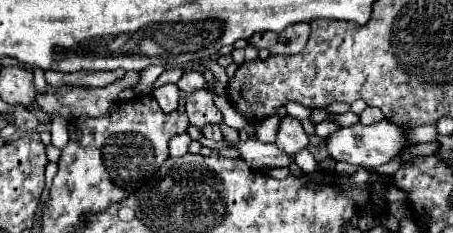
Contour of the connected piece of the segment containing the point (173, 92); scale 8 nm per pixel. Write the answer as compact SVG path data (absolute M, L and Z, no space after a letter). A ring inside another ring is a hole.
M172 83L162 85L162 87L158 87L152 95L156 97L158 105L160 105L162 111L166 111L166 113L170 113L170 111L174 111L174 109L178 107L178 101L180 101L178 85L172 85Z

